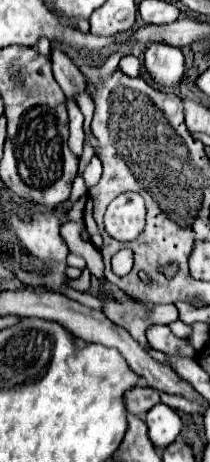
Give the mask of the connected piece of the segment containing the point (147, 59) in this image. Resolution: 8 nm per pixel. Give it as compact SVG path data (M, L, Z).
M152 42L144 52L144 66L156 82L178 86L184 76L184 54L176 46Z

